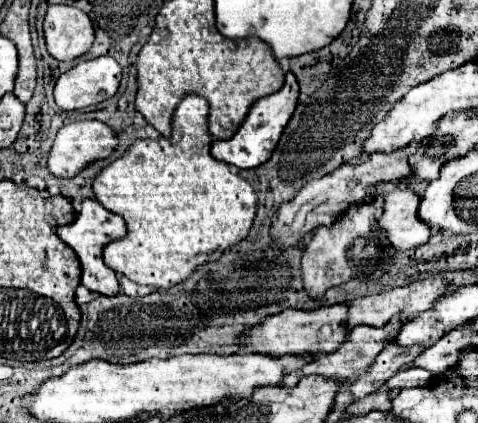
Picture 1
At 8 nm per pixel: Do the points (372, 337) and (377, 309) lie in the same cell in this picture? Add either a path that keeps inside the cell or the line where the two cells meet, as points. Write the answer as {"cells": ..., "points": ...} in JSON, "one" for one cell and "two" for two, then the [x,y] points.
{"cells":"two","points":[[349,331],[361,325],[381,328],[386,326],[388,322],[391,322],[395,315],[399,314],[415,315]]}

